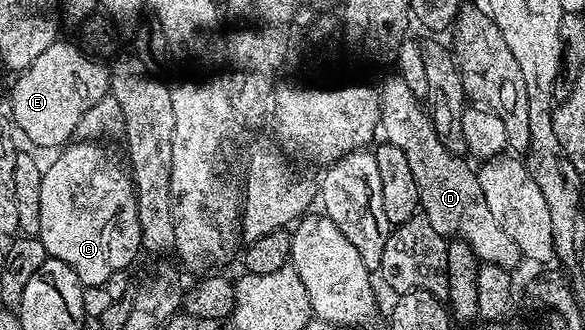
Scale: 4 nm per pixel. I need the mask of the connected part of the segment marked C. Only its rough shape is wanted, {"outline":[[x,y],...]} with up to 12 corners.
{"outline":[[95,140],[46,163],[37,237],[84,287],[142,247],[132,175]]}

